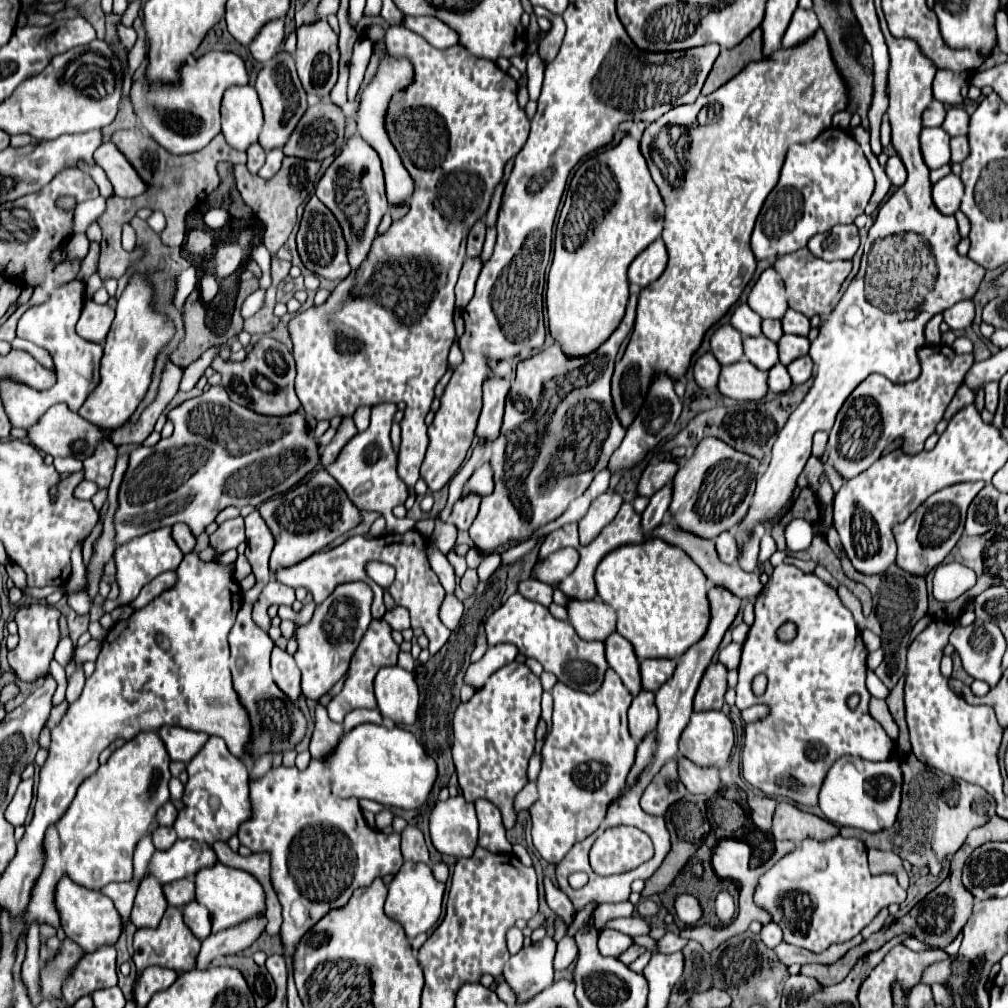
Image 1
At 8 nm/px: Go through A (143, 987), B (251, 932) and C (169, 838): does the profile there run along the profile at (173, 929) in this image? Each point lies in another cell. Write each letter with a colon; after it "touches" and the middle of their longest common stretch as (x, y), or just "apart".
A: touches (156, 966)
B: touches (196, 955)
C: apart

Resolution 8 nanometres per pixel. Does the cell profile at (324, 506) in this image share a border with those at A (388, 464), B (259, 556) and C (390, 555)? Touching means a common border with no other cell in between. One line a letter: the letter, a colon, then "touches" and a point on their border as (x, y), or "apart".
A: touches (343, 489)
B: touches (272, 536)
C: touches (299, 562)

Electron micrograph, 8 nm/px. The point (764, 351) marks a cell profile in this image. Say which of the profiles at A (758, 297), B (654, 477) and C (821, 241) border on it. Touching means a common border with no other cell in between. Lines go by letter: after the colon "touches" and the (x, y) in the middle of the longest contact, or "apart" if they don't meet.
A: apart
B: apart
C: apart

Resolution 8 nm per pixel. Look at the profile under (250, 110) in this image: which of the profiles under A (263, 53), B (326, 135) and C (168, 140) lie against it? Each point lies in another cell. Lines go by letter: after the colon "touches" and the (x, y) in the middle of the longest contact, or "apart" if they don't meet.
A: apart
B: apart
C: touches (221, 102)

